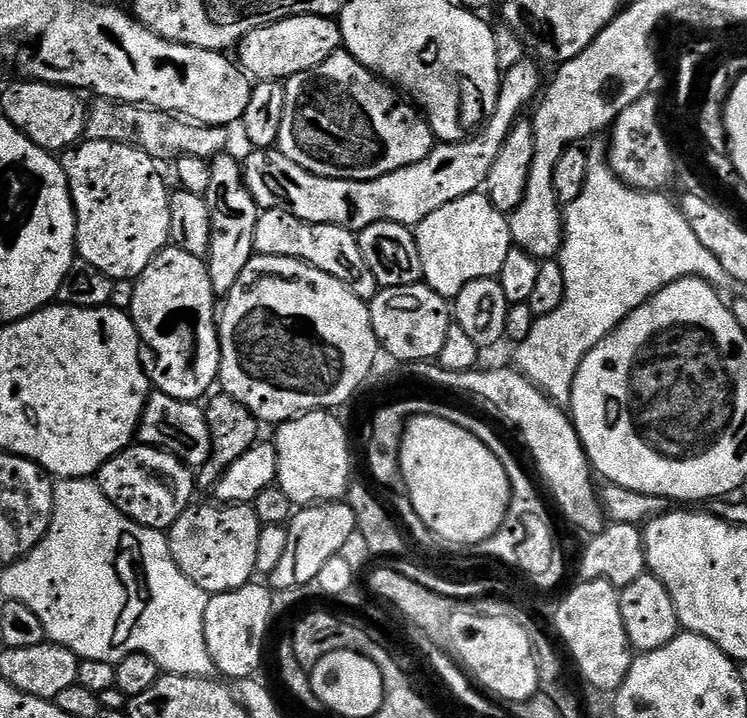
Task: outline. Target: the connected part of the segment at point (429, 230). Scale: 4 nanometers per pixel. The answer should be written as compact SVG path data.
M483 191L471 192L430 214L415 225L423 283L438 295L455 298L470 282L499 277L506 254L514 247L508 216L498 211Z

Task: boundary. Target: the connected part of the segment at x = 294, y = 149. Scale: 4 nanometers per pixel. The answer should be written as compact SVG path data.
M346 50L335 52L322 66L294 74L284 84L286 110L278 141L279 151L298 162L310 174L335 180L373 180L399 168L422 162L434 147L432 127L415 103L409 102L393 85L362 66Z

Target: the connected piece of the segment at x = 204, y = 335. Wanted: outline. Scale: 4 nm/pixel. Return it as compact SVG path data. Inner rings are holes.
M169 246L156 255L154 262L146 266L134 283L136 289L132 295L130 315L136 323L136 333L140 335L140 363L148 373L149 381L155 391L170 394L170 398L203 401L213 391L211 388L217 387L220 378L218 297L212 289L207 263L184 248Z

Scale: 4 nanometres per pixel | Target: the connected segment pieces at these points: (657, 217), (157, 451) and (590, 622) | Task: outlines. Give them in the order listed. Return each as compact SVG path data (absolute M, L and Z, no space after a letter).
M601 162L589 167L582 194L574 203L567 205L564 244L558 257L565 276L565 297L556 310L536 317L534 330L530 330L530 335L515 349L519 371L557 404L564 406L571 401L574 378L578 374L578 366L582 366L582 358L586 358L602 338L611 334L655 292L687 276L697 276L713 286L725 283L722 262L718 262L718 258L698 242L698 234L690 230L690 222L686 222L677 201L664 195L668 194L663 191L641 192L639 188L629 187L607 163Z
M139 442L133 443L131 446L123 448L121 452L118 453L114 458L110 458L105 464L100 467L98 473L98 483L100 489L102 490L102 494L105 496L108 501L111 502L115 508L124 516L129 516L135 524L141 524L143 528L158 528L161 530L167 530L172 527L174 522L178 522L178 518L181 514L184 513L186 509L193 503L192 500L192 492L195 493L197 491L196 482L194 479L193 469L189 468L184 461L179 460L177 456L174 454L170 454L169 452L163 452L160 448L151 448L150 446L146 446L145 444L141 444Z
M586 580L577 583L577 588L556 608L556 628L564 639L570 655L576 659L584 680L593 689L605 694L615 693L622 686L626 674L630 670L634 659L634 649L626 634L626 626L622 622L622 606L620 592L610 582L605 580Z

